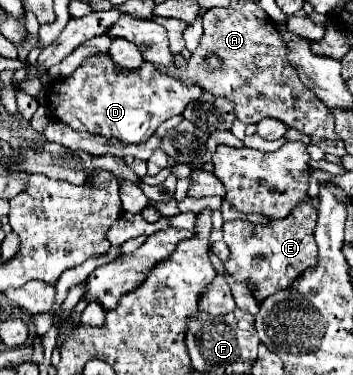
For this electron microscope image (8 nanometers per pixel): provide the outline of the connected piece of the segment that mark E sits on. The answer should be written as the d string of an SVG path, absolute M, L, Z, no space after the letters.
M310 203L298 205L286 219L272 221L270 225L252 225L248 221L226 221L224 223L224 241L230 247L230 259L224 261L226 271L246 285L258 301L268 295L288 289L306 267L316 265L318 247L314 241L318 211Z

